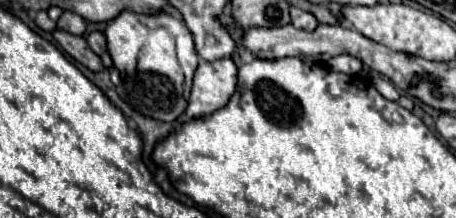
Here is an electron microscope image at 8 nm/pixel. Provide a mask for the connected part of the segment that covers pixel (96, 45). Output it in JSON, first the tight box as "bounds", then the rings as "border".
{"bounds":[88,32,106,56],"border":[[[92,32],[88,36],[88,46],[92,48],[92,52],[102,56],[106,52],[106,38],[104,38],[104,34],[102,32]]]}

